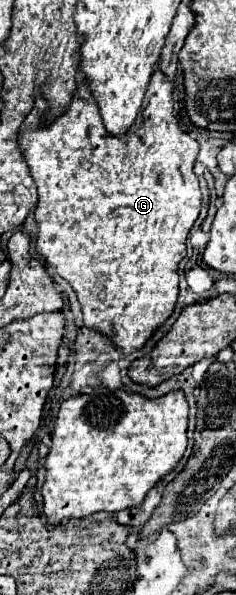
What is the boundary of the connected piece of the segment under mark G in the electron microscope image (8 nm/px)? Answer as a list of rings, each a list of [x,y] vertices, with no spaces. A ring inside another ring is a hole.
[[[155,68],[149,80],[143,110],[140,110],[125,140],[103,130],[99,106],[87,80],[77,84],[71,100],[71,112],[63,112],[49,122],[45,116],[47,110],[49,102],[37,86],[33,110],[21,124],[17,138],[39,192],[35,208],[35,222],[39,228],[35,248],[77,292],[85,326],[101,330],[117,348],[129,354],[145,344],[153,330],[169,318],[177,302],[177,264],[185,258],[187,234],[201,212],[201,190],[193,172],[199,144],[179,128],[173,82],[159,68]]]

